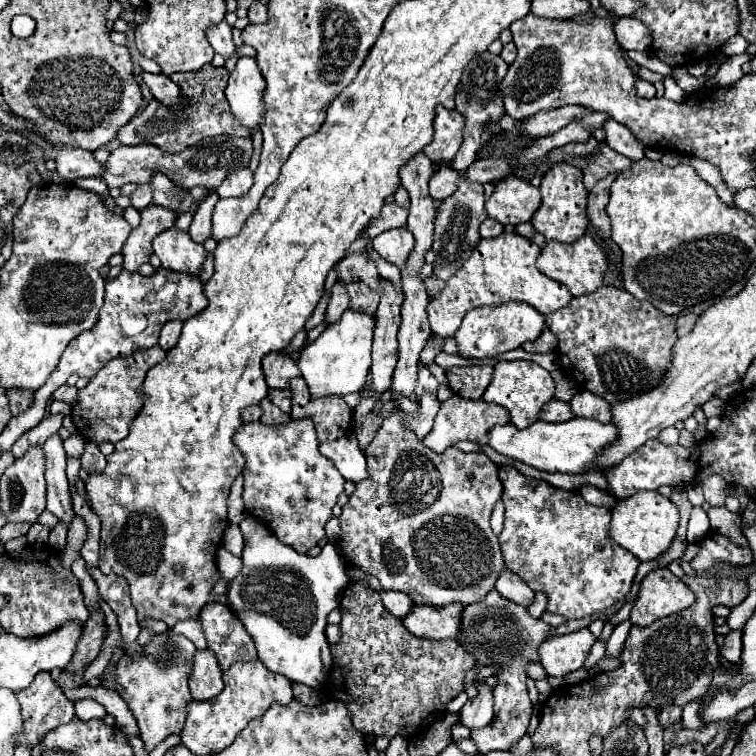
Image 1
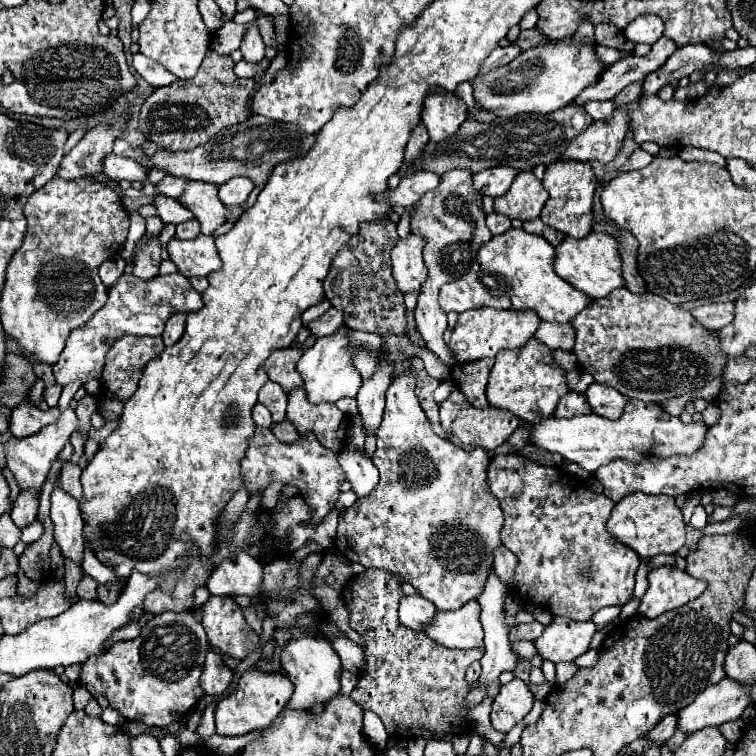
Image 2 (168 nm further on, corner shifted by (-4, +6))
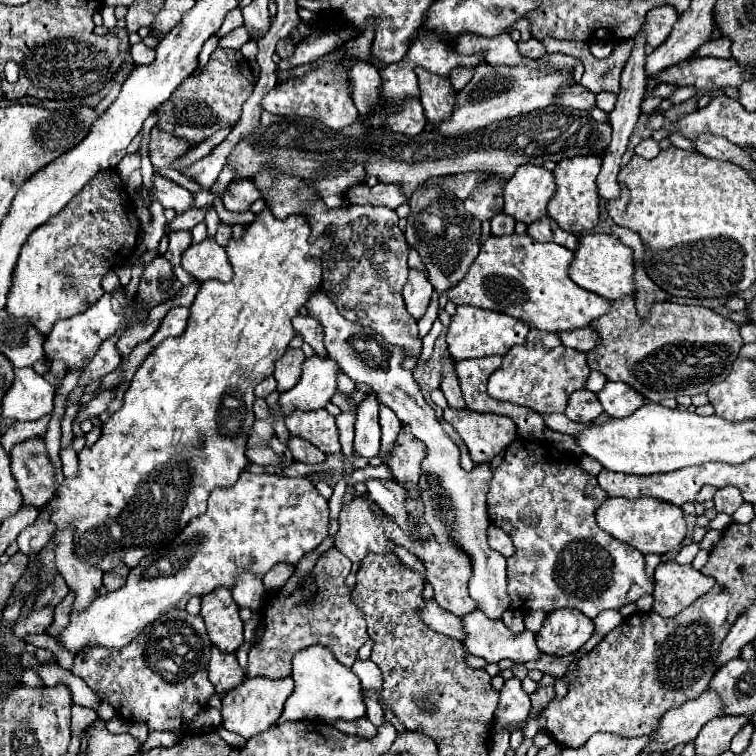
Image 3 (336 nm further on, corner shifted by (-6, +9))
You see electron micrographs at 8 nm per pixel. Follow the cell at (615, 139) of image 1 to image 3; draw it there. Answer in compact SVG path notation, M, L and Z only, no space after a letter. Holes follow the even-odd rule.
M572 84L560 90L560 94L556 96L556 104L578 110L592 110L596 108L596 94L588 92L588 88L584 88L582 84Z

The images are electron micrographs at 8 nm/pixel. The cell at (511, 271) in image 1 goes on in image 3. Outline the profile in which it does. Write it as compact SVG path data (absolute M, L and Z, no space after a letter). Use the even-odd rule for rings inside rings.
M514 232L508 236L490 236L482 244L480 254L464 280L448 290L448 298L454 304L504 312L546 332L584 328L598 316L606 314L610 302L576 286L568 278L568 264L572 258L572 250L562 248L560 244L532 240L528 234Z

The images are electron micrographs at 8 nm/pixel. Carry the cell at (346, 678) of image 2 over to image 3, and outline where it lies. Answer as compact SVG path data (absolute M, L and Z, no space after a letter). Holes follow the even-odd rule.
M330 548L314 566L314 578L312 574L304 576L302 588L298 588L292 596L264 604L262 620L266 630L262 640L248 652L248 676L286 678L292 670L290 660L294 652L312 644L328 646L336 660L348 668L354 664L358 648L368 640L368 634L364 614L352 604L350 590L344 584L350 566L352 562L342 552Z

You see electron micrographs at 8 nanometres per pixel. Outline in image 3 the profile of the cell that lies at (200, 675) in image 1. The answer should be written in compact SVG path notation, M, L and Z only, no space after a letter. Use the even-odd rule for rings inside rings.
M212 646L208 678L214 684L216 692L224 694L226 690L232 690L238 684L242 684L244 670L240 668L236 654L226 654L226 652L220 652L216 646Z

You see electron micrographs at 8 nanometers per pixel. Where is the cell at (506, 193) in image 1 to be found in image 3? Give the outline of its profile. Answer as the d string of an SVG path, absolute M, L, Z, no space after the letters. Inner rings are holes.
M534 164L520 166L504 186L504 214L532 224L546 216L546 204L554 192L552 172Z

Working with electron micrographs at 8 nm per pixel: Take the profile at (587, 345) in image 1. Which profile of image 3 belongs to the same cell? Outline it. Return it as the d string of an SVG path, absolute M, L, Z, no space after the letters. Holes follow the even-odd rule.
M626 296L612 302L612 312L600 316L590 326L600 336L600 344L586 352L590 370L632 386L648 402L708 392L708 388L730 374L742 348L738 324L704 306L656 302L650 314L642 318L636 312L634 298Z

